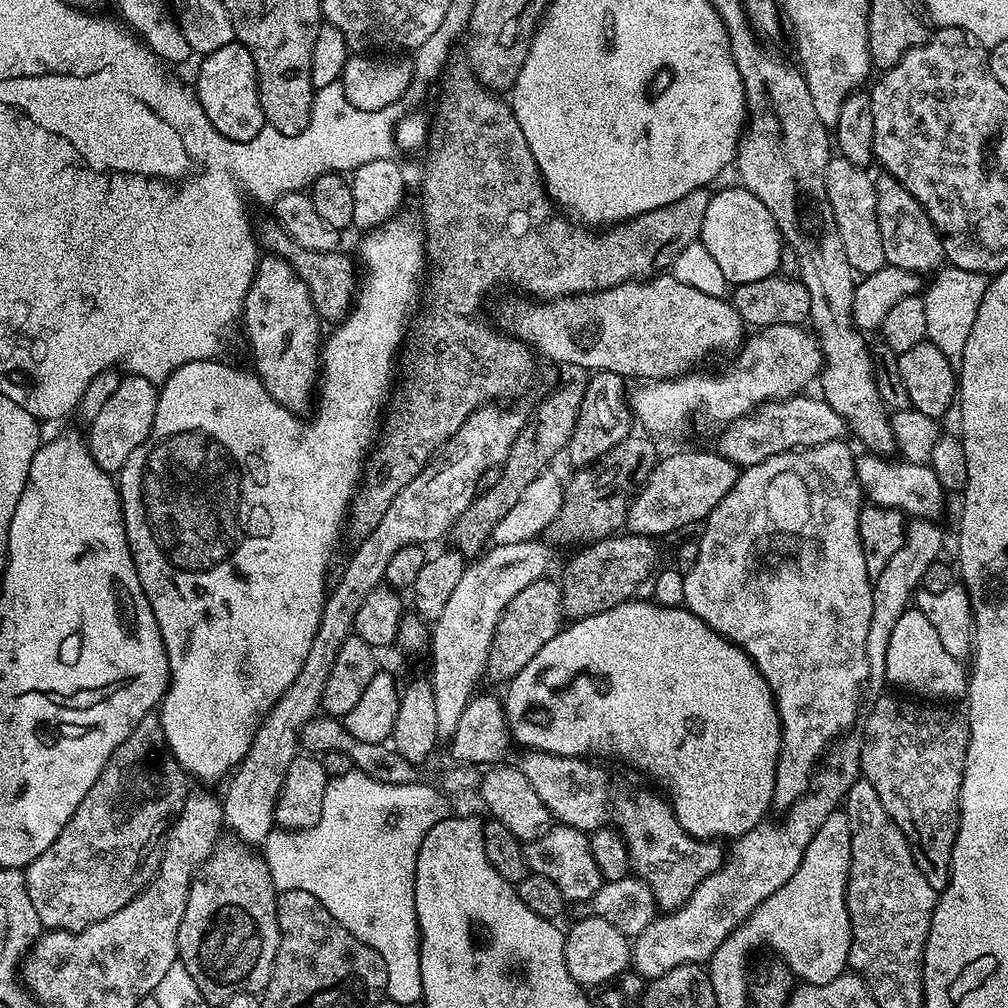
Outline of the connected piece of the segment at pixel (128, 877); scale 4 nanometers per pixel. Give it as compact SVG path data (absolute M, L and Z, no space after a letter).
M150 714L110 754L98 782L90 786L90 794L78 802L78 810L62 826L62 834L38 858L23 869L24 885L34 902L34 914L38 914L40 927L58 932L81 932L102 918L110 918L126 902L133 900L156 875L164 853L164 838L176 815L182 810L190 791L190 777L183 766L172 757L160 729L159 715Z

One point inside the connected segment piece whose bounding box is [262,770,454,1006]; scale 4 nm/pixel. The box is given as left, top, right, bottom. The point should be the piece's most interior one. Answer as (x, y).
(359, 859)

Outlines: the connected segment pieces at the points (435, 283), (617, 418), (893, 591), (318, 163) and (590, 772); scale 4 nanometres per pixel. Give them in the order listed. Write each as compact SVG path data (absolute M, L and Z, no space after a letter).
M453 47L450 52L447 63L444 65L443 82L443 99L440 102L440 110L436 118L437 122L436 124L435 122L433 123L430 132L430 148L432 144L432 150L428 154L428 165L424 168L424 220L422 219L422 228L426 233L427 255L431 261L432 259L436 260L436 265L433 268L431 265L430 268L430 288L432 284L432 293L429 296L427 293L426 307L423 309L423 312L425 311L424 317L422 317L423 312L419 317L419 320L421 319L420 333L417 334L416 341L412 345L410 345L411 343L407 345L407 348L409 347L408 353L406 353L406 348L402 356L404 381L401 384L399 381L398 387L391 397L390 407L387 409L386 415L382 420L382 431L379 433L378 439L375 441L374 447L366 461L362 483L356 495L352 498L352 506L350 515L346 521L346 528L349 533L352 531L356 535L356 538L372 535L373 530L378 526L378 522L382 522L382 514L386 514L386 510L390 510L390 502L394 502L398 490L402 490L402 486L406 486L406 482L414 479L432 461L432 457L444 447L444 443L451 436L458 434L462 422L466 422L466 418L470 418L470 414L474 414L478 409L491 405L493 402L508 402L511 396L520 396L531 386L532 379L536 376L537 353L529 348L527 344L524 344L514 336L508 335L506 331L501 330L499 327L496 327L497 329L491 328L480 317L480 307L483 306L488 292L494 291L499 284L517 284L524 291L521 293L543 302L546 300L556 300L559 296L571 296L578 292L601 292L603 288L613 288L619 284L625 284L627 280L646 280L649 276L663 273L665 270L671 269L674 258L678 258L678 254L682 254L682 250L686 250L686 246L699 241L700 231L702 230L702 218L706 214L706 206L712 197L712 192L707 187L690 190L690 194L678 198L678 202L670 202L658 210L643 212L635 216L632 220L625 220L615 226L605 227L603 231L593 231L596 233L591 236L588 233L591 231L577 226L571 219L561 215L554 207L553 201L546 195L544 177L540 175L538 162L534 162L534 154L530 154L530 146L526 142L526 137L522 135L522 126L518 126L518 118L514 118L511 103L507 99L501 98L497 93L489 92L480 83L479 78L472 72L472 66L468 62L468 53L463 47Z
M592 372L589 377L583 385L580 413L577 414L577 424L566 449L566 457L576 470L587 468L602 459L607 452L614 450L614 446L618 446L618 442L625 440L634 428L630 400L626 392L624 396L625 377L617 372Z
M913 519L906 530L902 550L890 558L886 570L872 581L872 613L870 614L870 634L866 634L866 658L868 659L868 678L866 688L880 694L886 688L886 646L890 644L890 633L898 618L909 611L917 589L923 585L926 569L941 559L944 548L944 532L936 525L935 519Z
M340 80L330 82L330 86L322 86L315 89L312 98L312 117L306 126L306 130L302 130L302 134L287 136L282 134L282 130L265 126L253 140L242 144L242 176L244 176L244 180L262 182L264 206L272 206L275 205L279 196L284 196L287 192L298 192L307 189L324 172L344 174L349 169L354 170L366 162L391 160L397 155L395 153L396 150L398 151L398 143L394 131L398 123L396 111L395 107L378 110L359 109L346 98Z
M531 750L523 755L518 761L520 772L538 790L549 817L589 834L609 825L615 828L628 848L631 871L652 887L661 909L681 908L692 897L693 890L724 863L726 848L720 845L723 843L698 840L686 832L663 795L655 796L650 789L636 784L616 784L612 788L611 774L588 758Z

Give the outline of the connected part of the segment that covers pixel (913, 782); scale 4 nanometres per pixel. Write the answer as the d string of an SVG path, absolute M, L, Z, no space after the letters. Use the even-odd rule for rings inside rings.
M881 695L877 699L881 700L868 712L860 746L860 772L863 779L868 780L874 790L878 790L878 798L882 798L886 814L890 814L898 830L902 830L912 848L918 870L926 874L926 882L942 890L948 884L952 869L952 847L960 828L960 787L964 777L964 752L968 749L968 721L961 713L959 716L951 712L948 706L933 706L915 699L899 700L896 696L888 695Z

